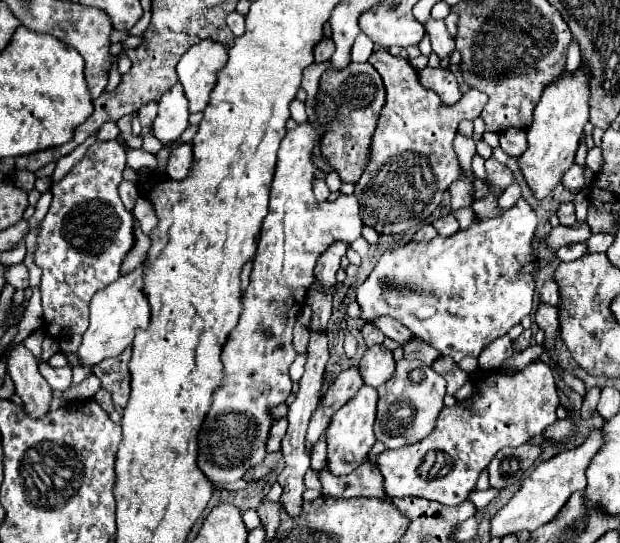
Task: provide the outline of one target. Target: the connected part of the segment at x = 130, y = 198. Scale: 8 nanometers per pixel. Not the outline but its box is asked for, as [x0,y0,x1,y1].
[119,181,139,211]

